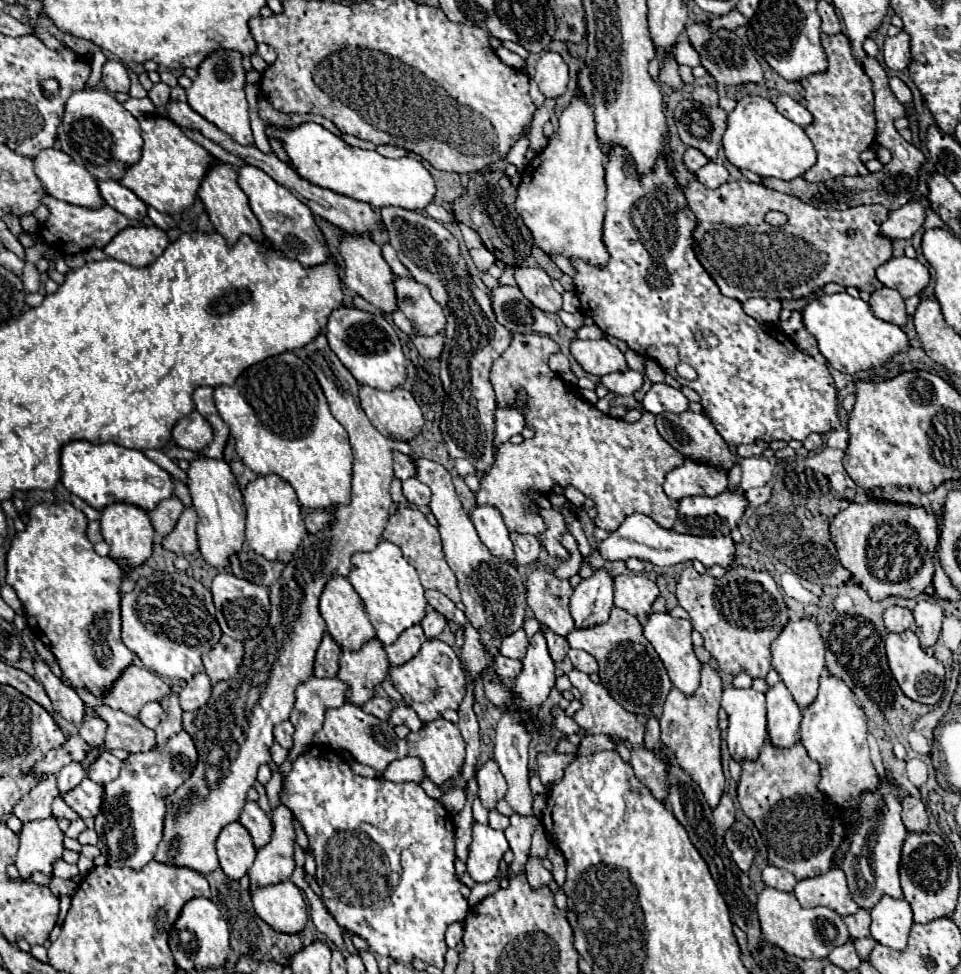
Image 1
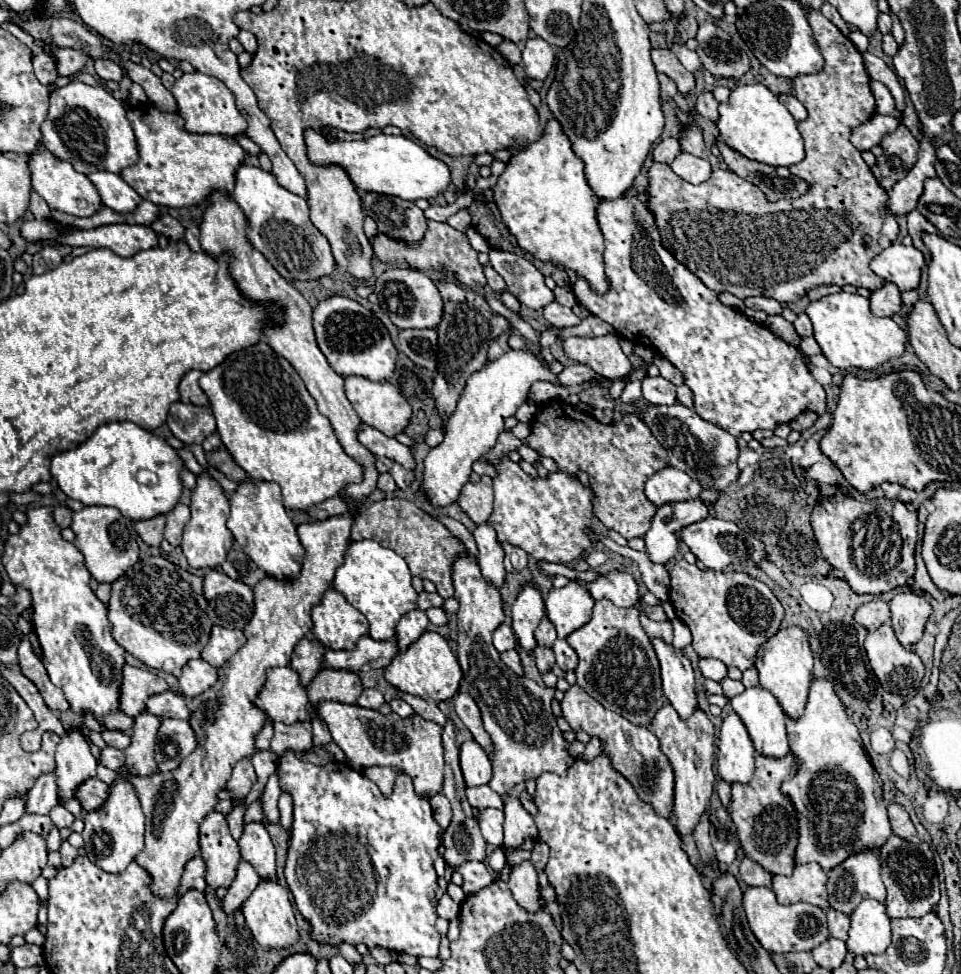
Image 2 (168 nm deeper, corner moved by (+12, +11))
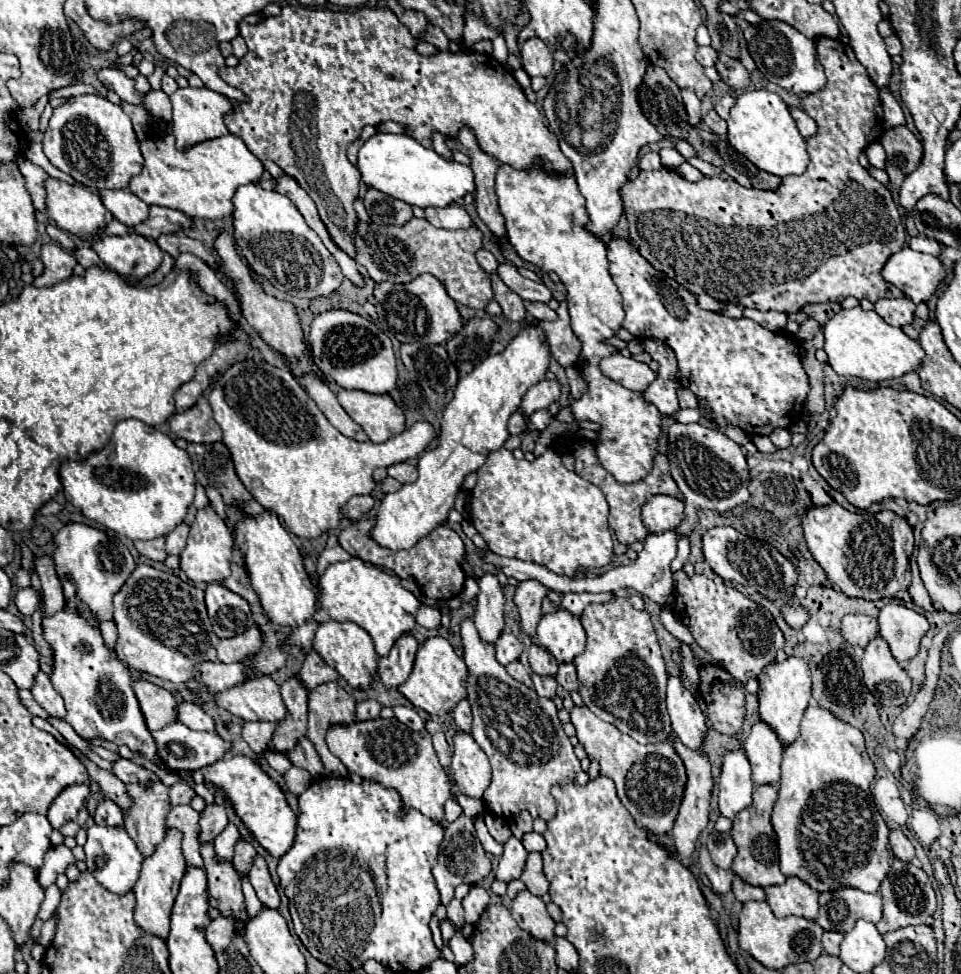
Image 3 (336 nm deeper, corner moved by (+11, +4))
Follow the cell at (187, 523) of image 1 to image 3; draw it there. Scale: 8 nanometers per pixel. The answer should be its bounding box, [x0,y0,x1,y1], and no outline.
[165,524,189,556]

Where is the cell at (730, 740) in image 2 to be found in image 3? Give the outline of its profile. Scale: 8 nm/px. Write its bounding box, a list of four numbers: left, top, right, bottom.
[719,750,753,820]

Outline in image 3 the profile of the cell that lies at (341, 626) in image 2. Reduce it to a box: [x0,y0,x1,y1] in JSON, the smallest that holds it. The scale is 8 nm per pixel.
[313,622,377,690]

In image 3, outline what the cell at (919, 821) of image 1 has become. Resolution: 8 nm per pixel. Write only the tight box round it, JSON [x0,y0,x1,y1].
[889,828,915,862]

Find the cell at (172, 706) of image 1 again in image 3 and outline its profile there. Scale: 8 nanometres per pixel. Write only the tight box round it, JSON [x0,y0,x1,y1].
[125,782,171,858]

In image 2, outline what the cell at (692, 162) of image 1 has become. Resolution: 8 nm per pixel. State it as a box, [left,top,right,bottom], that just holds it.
[654,137,682,165]

